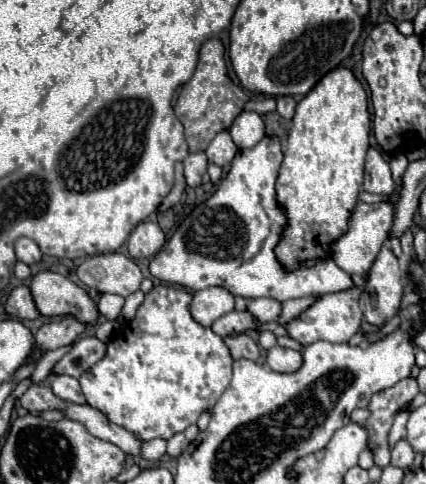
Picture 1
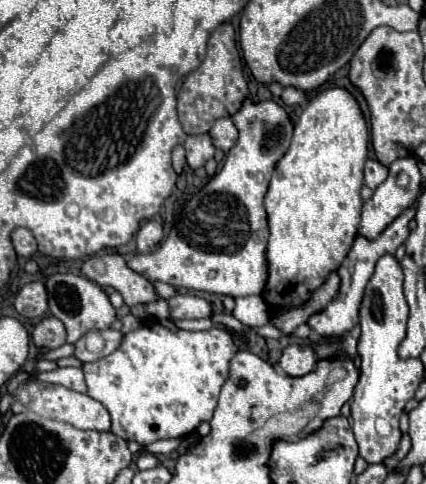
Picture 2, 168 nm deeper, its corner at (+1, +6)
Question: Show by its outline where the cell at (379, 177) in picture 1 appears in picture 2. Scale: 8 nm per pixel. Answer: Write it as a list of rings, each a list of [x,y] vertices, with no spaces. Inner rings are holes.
[[[366,160],[366,168],[364,168],[364,184],[368,188],[378,188],[384,180],[388,178],[388,168],[384,164],[380,164],[378,160]]]

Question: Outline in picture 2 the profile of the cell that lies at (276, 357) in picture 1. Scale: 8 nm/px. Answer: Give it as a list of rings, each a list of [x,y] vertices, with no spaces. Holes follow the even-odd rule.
[[[288,344],[282,350],[278,366],[288,376],[304,376],[308,374],[316,364],[316,354],[308,344]]]

